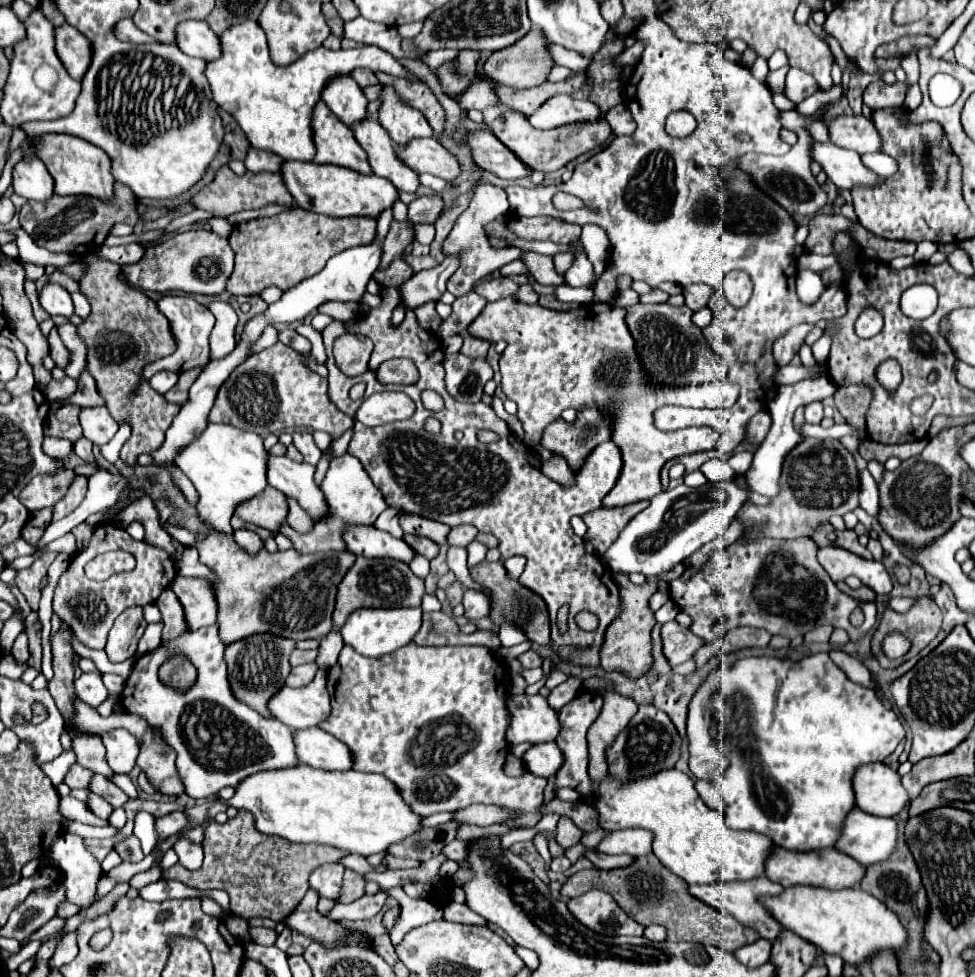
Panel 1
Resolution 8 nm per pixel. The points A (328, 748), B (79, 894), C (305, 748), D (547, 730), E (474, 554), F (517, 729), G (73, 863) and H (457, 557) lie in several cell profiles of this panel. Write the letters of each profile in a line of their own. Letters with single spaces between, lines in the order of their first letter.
A C
B G
D F
E
H

